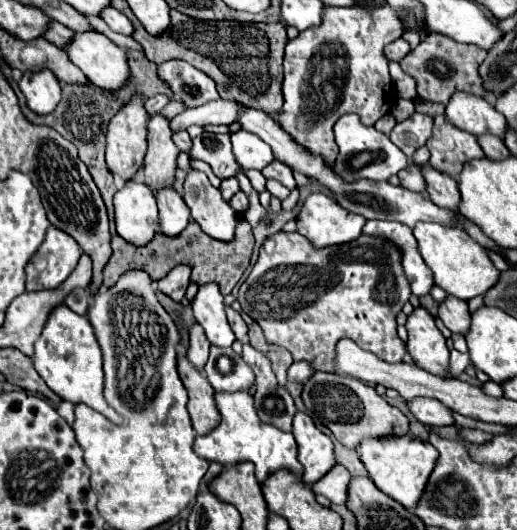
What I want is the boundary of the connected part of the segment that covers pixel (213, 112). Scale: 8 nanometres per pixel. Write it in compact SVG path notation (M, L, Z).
M214 100L210 104L204 104L202 108L188 108L184 110L180 116L176 116L172 122L170 122L170 128L172 130L186 130L188 126L192 124L198 124L198 126L206 126L206 124L234 124L238 122L238 116L240 116L240 110L244 106L240 102L232 102L232 100Z

